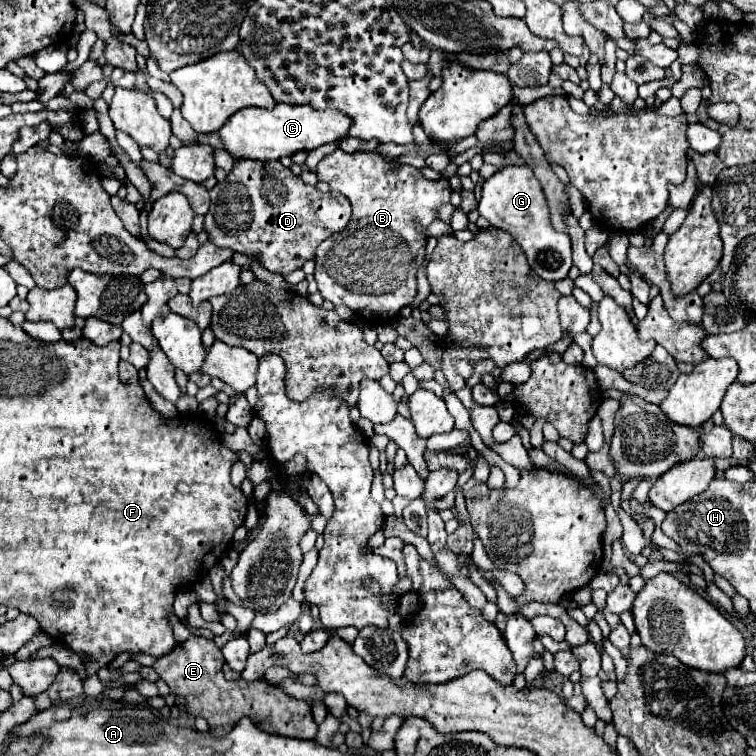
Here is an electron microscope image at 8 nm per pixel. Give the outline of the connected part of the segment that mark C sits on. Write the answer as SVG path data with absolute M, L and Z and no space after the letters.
M277 103L273 109L245 107L227 119L227 123L217 131L223 149L233 159L257 159L275 161L283 155L293 155L295 151L311 151L325 143L335 143L347 135L351 119L341 111L315 111L309 105L285 105Z

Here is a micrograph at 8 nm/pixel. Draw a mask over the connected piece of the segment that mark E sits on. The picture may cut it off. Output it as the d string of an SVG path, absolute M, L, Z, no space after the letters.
M191 635L185 645L179 643L171 653L157 659L153 669L169 685L173 695L187 697L187 711L195 717L203 717L209 723L213 735L229 733L241 717L249 717L259 729L283 737L315 739L317 723L311 717L311 705L289 697L281 687L269 685L263 679L257 681L227 681L221 671L221 651L205 637Z

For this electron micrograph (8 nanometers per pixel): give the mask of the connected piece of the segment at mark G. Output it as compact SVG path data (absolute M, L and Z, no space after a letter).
M503 167L493 177L483 183L483 195L479 201L479 215L485 217L493 227L509 233L527 255L531 269L545 281L565 279L571 269L571 241L569 235L557 233L551 225L551 213L535 177L533 169L523 167Z

